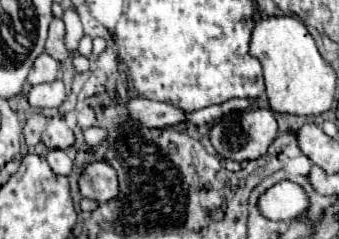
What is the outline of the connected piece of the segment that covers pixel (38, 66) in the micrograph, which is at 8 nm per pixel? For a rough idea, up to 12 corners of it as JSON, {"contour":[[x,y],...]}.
{"contour":[[42,53],[28,75],[30,85],[52,83],[60,63]]}

